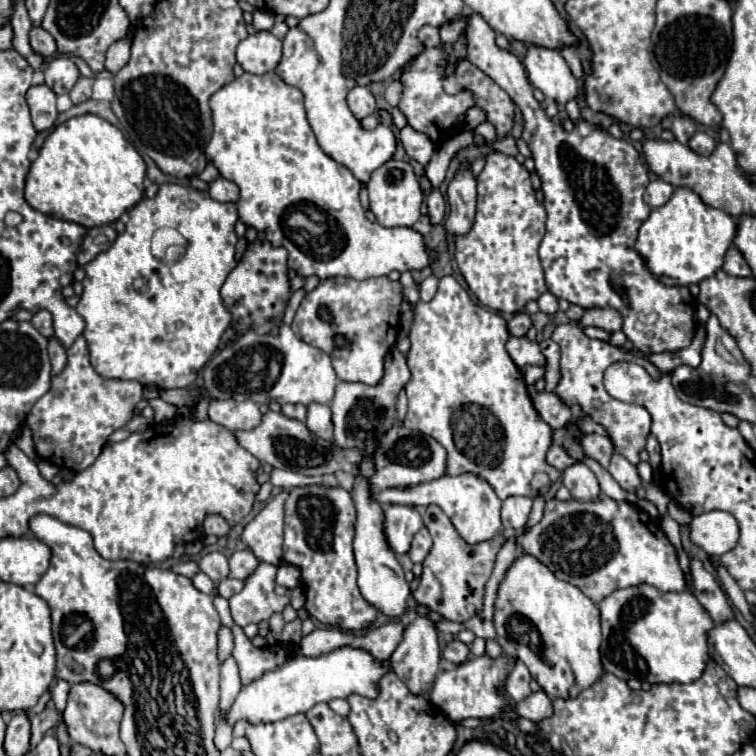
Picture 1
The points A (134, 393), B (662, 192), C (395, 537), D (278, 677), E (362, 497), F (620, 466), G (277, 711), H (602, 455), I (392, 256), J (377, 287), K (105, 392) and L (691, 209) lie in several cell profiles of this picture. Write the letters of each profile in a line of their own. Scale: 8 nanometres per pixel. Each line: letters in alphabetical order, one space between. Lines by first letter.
A K
B
C
D G
E
F
H
I
J
L

